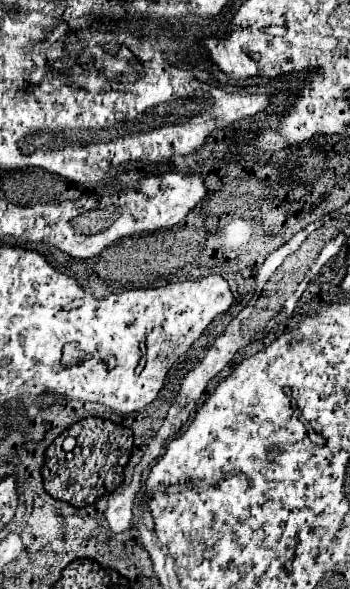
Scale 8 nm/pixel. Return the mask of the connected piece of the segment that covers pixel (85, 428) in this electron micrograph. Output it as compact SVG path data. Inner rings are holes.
M84 418L70 426L62 438L52 442L44 454L42 466L42 482L44 490L56 498L64 500L76 508L92 504L98 496L114 492L124 480L124 466L130 460L132 452L132 430L112 420L102 418ZM72 436L76 440L74 450L66 452L62 448L62 440Z

